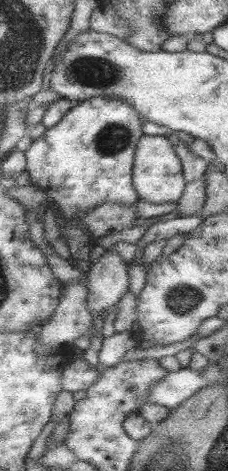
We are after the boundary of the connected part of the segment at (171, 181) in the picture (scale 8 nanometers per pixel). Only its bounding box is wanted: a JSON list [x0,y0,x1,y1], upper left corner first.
[132,135,188,204]

